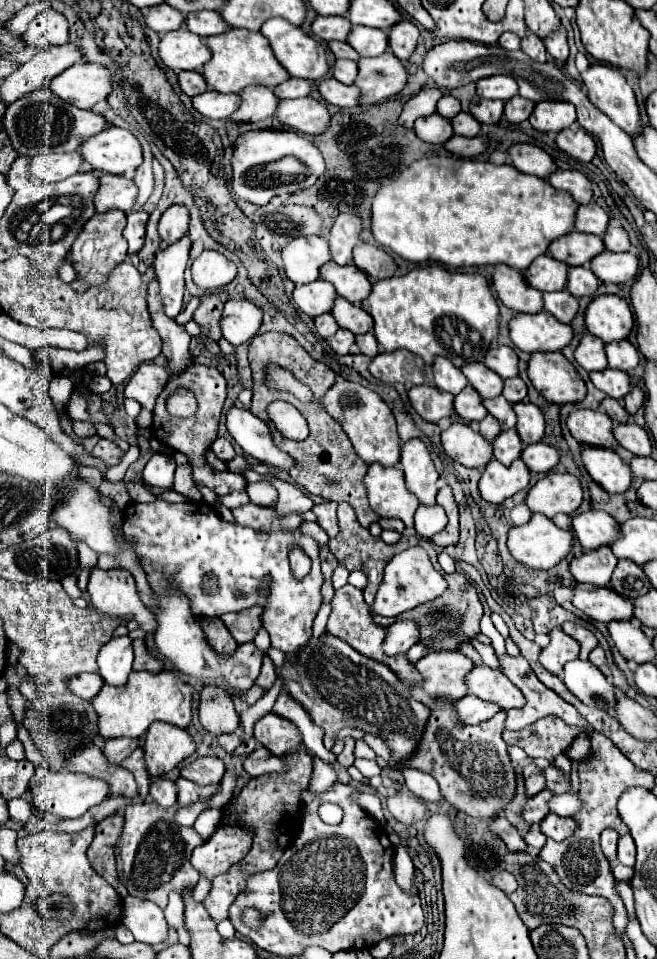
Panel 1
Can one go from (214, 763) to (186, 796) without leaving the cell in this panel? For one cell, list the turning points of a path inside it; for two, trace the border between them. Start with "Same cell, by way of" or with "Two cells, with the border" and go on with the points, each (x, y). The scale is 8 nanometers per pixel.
Two cells, with the border (181, 776), (184, 779), (197, 783), (198, 785), (220, 784)

